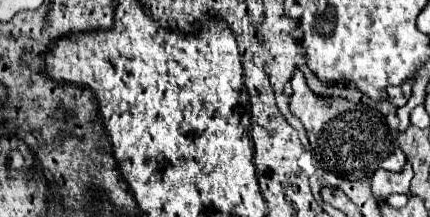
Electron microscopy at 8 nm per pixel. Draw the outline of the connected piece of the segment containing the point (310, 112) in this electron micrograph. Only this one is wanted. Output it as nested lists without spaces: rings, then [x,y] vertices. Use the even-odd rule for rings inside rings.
[[[300,70],[292,76],[292,98],[290,110],[300,118],[306,128],[306,136],[314,150],[318,164],[348,180],[370,178],[378,168],[386,168],[392,172],[402,172],[406,164],[406,156],[402,154],[396,134],[386,124],[386,118],[380,110],[370,108],[366,104],[356,104],[346,98],[324,98],[314,94],[306,78]]]

